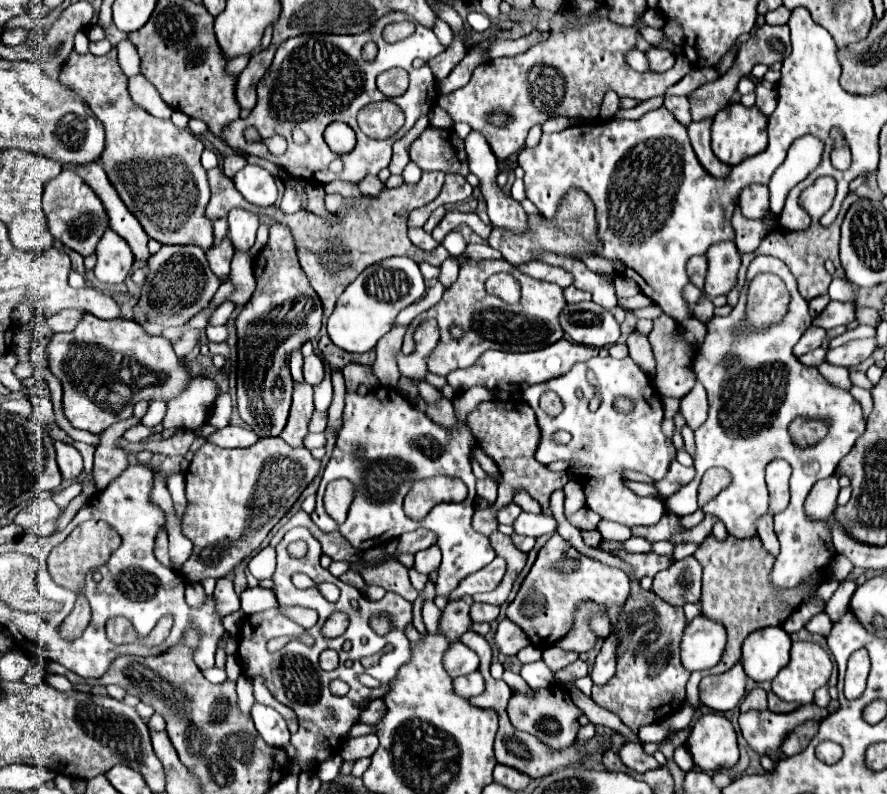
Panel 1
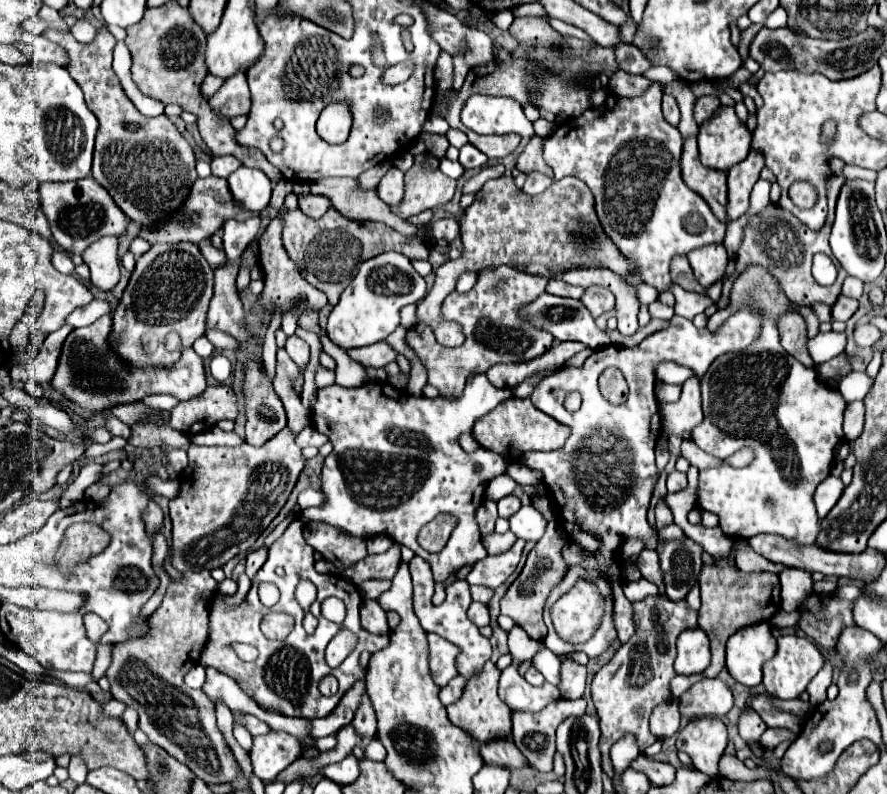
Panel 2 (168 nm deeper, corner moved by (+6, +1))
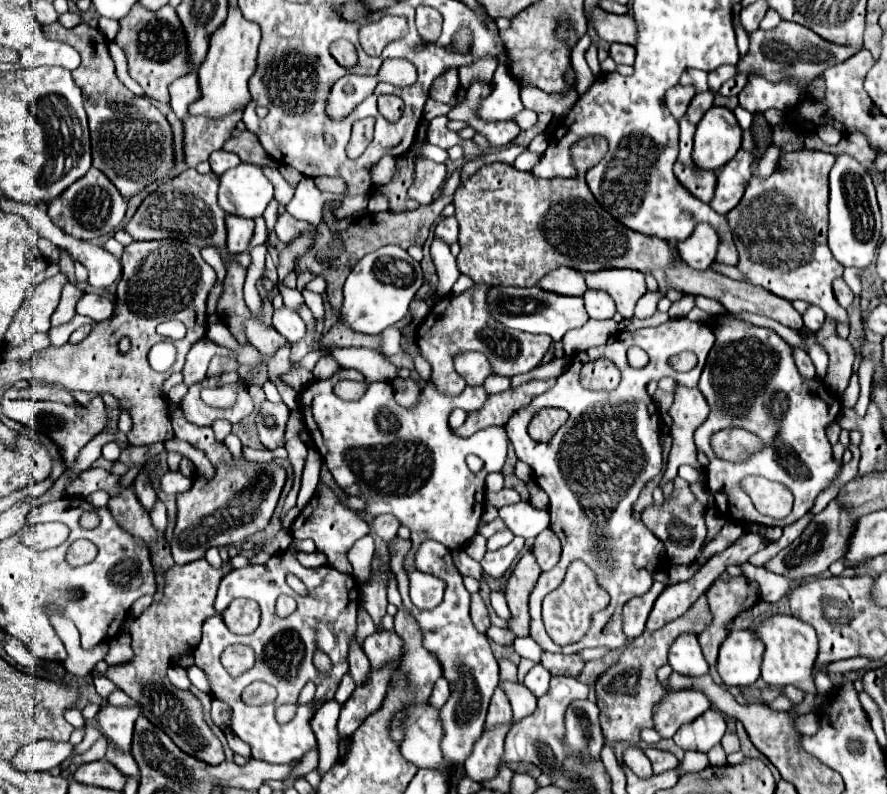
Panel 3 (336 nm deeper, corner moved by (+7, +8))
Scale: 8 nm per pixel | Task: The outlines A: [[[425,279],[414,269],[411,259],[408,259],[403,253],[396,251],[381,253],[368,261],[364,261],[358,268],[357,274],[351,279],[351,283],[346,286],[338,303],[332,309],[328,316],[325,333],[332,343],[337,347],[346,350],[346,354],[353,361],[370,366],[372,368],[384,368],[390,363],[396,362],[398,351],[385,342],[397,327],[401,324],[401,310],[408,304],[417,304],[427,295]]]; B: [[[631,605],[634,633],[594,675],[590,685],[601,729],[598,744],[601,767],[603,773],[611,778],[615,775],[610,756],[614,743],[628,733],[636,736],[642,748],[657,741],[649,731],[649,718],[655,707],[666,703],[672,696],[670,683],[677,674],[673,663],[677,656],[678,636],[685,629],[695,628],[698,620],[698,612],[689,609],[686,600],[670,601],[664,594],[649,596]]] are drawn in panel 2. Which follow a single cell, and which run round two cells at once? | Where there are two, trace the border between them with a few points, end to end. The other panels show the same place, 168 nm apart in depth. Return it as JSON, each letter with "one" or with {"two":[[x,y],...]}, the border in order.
{"A":{"two":[[384,342],[374,342],[371,345],[348,348],[346,350]]},"B":"one"}

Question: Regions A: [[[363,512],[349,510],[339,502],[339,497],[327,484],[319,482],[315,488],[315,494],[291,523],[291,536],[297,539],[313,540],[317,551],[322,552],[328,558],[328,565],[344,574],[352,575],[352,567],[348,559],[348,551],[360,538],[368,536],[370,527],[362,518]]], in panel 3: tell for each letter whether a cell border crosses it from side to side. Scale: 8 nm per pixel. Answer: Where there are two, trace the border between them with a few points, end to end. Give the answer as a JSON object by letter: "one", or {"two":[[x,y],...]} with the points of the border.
{"A":"one"}

